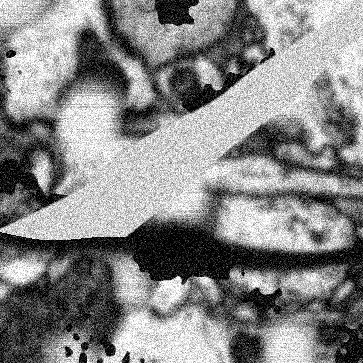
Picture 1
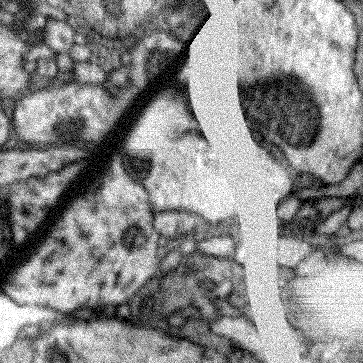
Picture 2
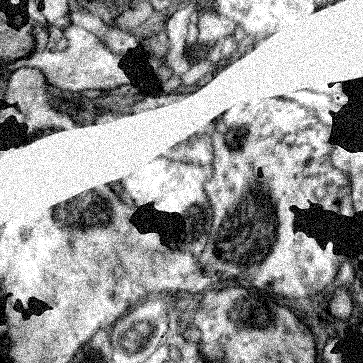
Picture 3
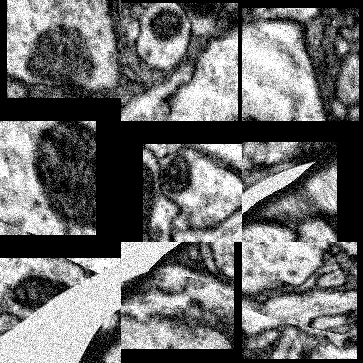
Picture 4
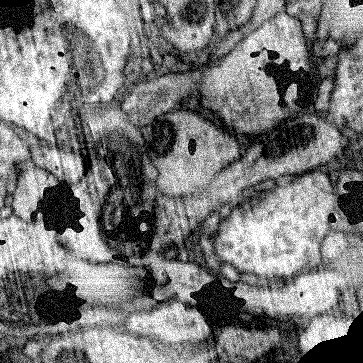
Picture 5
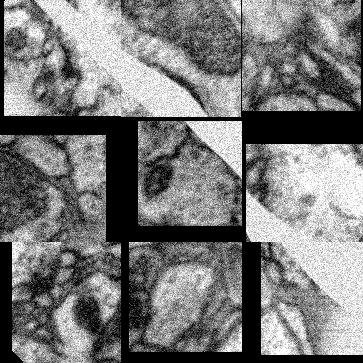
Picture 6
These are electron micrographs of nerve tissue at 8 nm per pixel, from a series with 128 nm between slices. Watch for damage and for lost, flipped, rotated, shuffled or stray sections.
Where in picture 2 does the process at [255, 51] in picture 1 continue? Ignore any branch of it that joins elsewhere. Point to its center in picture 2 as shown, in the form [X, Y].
[59, 37]

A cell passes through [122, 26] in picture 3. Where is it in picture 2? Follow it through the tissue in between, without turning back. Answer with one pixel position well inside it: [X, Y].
[316, 262]

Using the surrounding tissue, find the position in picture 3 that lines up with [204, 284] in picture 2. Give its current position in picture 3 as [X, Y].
[179, 52]

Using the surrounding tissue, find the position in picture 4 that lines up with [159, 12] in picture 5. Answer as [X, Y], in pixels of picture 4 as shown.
[142, 23]

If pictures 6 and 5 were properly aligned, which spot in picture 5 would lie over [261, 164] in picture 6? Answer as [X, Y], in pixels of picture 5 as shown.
[193, 224]

